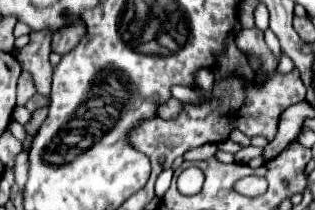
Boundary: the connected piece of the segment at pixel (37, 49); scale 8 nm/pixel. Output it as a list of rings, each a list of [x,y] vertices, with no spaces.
[[[31,31],[31,41],[23,49],[19,49],[17,61],[21,63],[23,71],[29,71],[35,79],[37,93],[49,97],[49,79],[51,79],[51,31]]]

